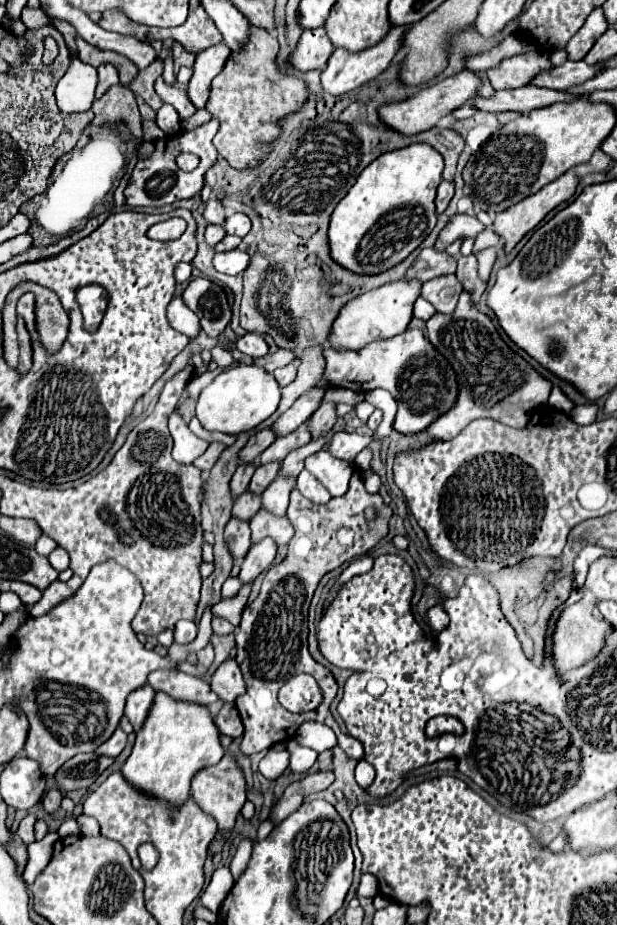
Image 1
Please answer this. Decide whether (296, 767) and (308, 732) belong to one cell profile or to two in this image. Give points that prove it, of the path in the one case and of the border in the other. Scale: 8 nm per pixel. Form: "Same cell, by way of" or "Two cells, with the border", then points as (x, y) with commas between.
Two cells, with the border (293, 738), (300, 746), (310, 747), (311, 749), (318, 751), (318, 754)

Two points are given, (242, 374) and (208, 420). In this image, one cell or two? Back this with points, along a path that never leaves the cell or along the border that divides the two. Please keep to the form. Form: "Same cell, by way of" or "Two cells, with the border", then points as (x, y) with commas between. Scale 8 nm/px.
Same cell, by way of (228, 397)

